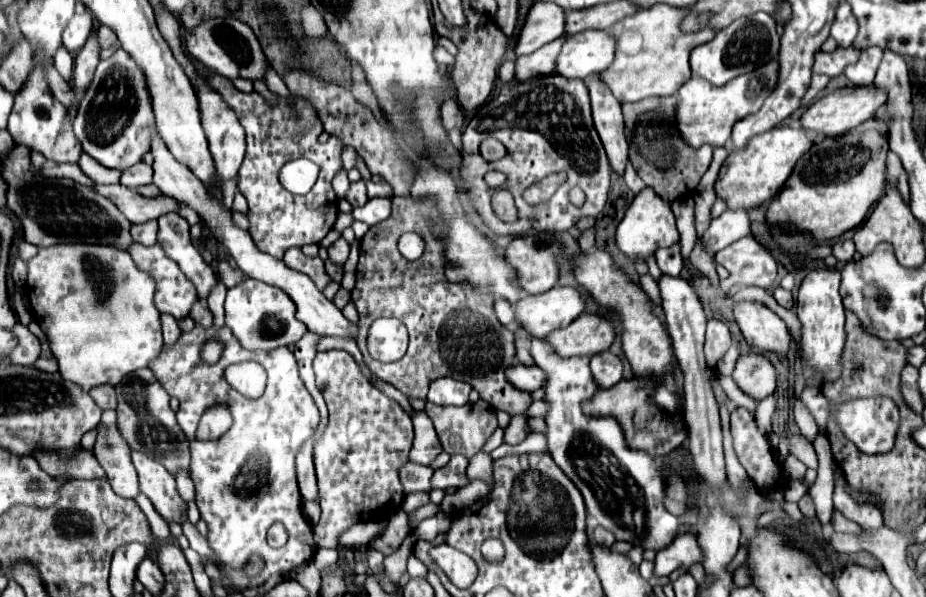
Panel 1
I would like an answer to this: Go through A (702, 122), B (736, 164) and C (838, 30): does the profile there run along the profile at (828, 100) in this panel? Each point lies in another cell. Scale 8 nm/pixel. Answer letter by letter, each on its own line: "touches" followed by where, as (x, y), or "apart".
A: apart
B: touches (806, 129)
C: apart

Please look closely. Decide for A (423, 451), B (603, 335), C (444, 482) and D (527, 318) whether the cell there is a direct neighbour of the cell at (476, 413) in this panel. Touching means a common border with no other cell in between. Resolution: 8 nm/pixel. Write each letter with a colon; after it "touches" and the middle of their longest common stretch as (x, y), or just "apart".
A: touches (433, 428)
B: apart
C: touches (461, 455)
D: apart

